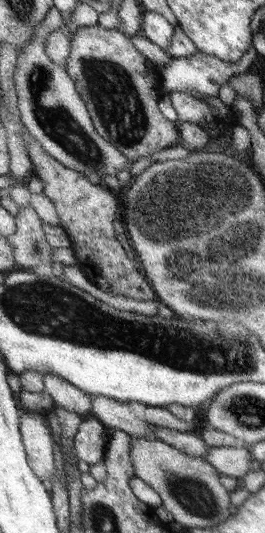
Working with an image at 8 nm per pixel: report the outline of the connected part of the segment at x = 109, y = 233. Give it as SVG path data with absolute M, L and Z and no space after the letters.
M26 129L22 138L28 144L28 156L34 164L35 176L42 183L41 191L46 194L60 217L62 229L72 239L72 250L75 253L78 267L100 291L106 291L112 297L128 297L134 301L157 299L155 290L143 272L140 272L134 261L128 257L126 249L118 242L112 222L117 217L118 199L115 193L105 190L100 185L92 184L84 174L64 167L59 161L48 155L42 146Z

